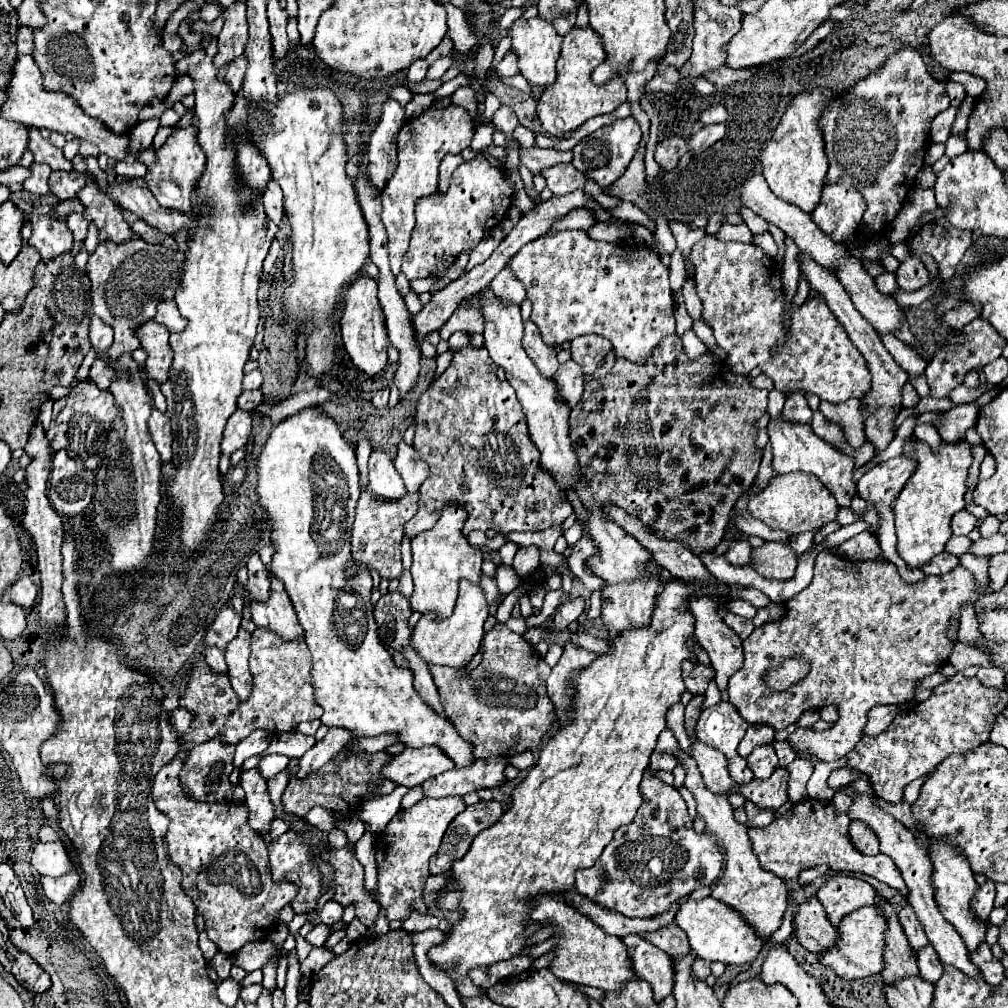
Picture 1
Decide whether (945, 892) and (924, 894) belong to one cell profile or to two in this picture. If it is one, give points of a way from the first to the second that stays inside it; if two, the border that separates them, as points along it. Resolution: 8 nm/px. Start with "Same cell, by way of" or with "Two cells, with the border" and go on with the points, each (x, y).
Two cells, with the border (934, 866), (934, 873), (931, 877), (931, 883), (935, 892), (934, 896), (942, 916), (945, 916), (947, 920)

